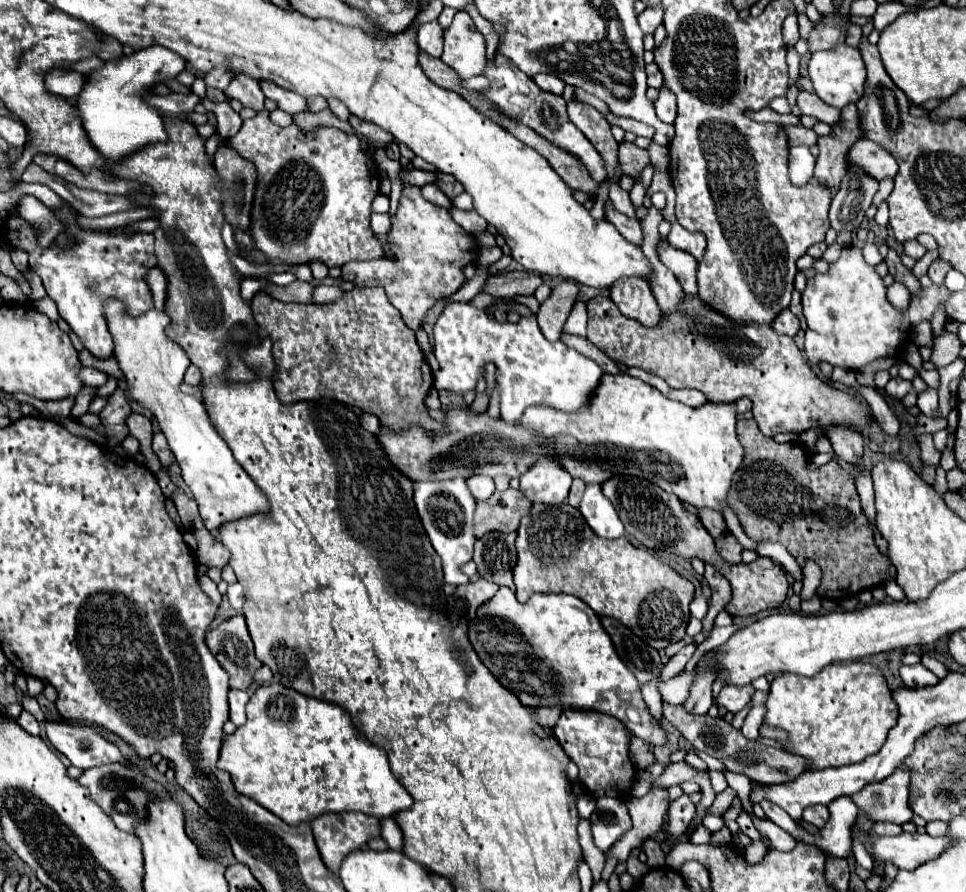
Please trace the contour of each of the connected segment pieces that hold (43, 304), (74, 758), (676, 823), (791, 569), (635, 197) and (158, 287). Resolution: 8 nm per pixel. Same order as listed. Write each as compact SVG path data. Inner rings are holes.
M48 296L35 301L34 308L40 313L45 314L51 321L57 322L60 318L56 304Z
M46 721L44 731L48 741L66 755L74 767L90 769L96 765L118 763L122 759L120 749L104 739L94 727Z
M682 795L678 799L674 799L668 807L668 823L666 823L666 833L668 837L682 837L686 833L686 827L690 823L690 819L696 813L696 805L688 799L688 795Z
M758 541L758 543L756 543L756 551L758 551L760 555L764 555L764 557L770 557L770 559L776 561L776 563L782 563L782 565L786 567L786 571L794 575L796 581L802 579L802 571L800 571L800 567L798 567L796 559L786 551L784 545L772 543L772 541Z
M638 175L638 177L634 177L634 187L632 187L632 191L630 191L630 199L632 199L634 207L640 207L640 205L642 205L644 195L646 195L646 189L644 189L644 185L642 185L642 181L640 181L640 175Z
M154 267L146 275L146 283L148 283L148 287L150 287L152 295L154 295L154 307L162 311L164 309L164 303L166 303L166 291L168 291L166 275L158 267Z

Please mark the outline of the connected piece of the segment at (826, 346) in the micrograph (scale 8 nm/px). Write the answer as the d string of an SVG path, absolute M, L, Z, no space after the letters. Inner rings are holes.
M846 247L836 263L830 265L830 271L808 279L808 285L802 293L804 317L808 321L806 329L806 357L810 365L822 361L858 371L864 365L886 357L896 355L902 343L908 339L910 329L920 321L930 321L934 311L946 303L950 291L946 287L932 285L922 289L922 297L912 299L910 309L902 315L886 301L886 285L878 277L872 265L862 257L862 249Z

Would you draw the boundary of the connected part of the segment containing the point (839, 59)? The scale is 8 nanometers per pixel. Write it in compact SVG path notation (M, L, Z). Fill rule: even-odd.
M840 43L834 49L828 49L828 51L812 53L812 59L808 63L808 73L810 73L810 81L814 85L816 95L832 107L842 109L848 103L856 103L864 95L866 67L864 67L862 55L860 55L858 49L854 49L846 43Z

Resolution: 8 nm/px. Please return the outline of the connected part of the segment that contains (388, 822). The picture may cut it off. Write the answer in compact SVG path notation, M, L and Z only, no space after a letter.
M392 817L380 819L380 837L388 843L390 849L394 849L394 851L402 849L402 831Z

